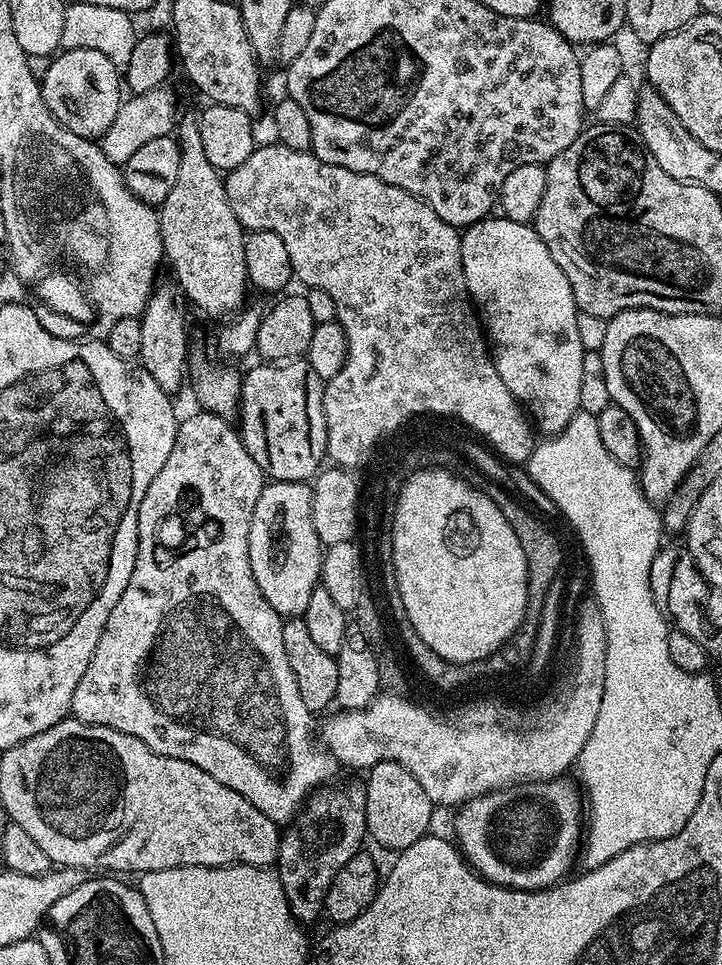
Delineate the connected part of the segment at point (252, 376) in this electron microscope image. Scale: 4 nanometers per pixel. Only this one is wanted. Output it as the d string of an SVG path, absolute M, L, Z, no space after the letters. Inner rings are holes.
M303 359L289 360L287 362L260 362L257 365L257 368L252 368L249 372L245 371L240 381L240 411L238 413L240 424L238 423L238 431L242 442L246 446L250 458L254 458L254 462L258 462L258 466L264 471L265 477L271 478L272 480L311 481L321 471L328 450L326 446L326 434L328 431L326 430L326 418L324 417L325 381L320 380L318 374L314 374L314 370Z

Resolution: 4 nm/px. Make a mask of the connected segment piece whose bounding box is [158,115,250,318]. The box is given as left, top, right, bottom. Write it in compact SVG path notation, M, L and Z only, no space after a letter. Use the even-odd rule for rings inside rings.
M195 115L188 116L185 120L183 117L174 135L180 141L178 178L174 181L170 194L166 194L166 198L158 205L164 258L167 267L172 267L172 272L176 275L177 282L175 283L179 291L183 293L191 307L193 304L194 307L201 308L208 316L228 318L245 307L244 295L250 292L246 274L246 250L244 249L246 230L238 222L234 210L230 210L230 202L226 198L224 189L224 176L217 172L214 166L210 166L206 154L202 151L199 119Z

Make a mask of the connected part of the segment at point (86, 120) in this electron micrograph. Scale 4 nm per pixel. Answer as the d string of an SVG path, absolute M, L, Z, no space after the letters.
M98 50L61 51L51 57L50 63L44 76L42 72L40 89L52 117L86 140L103 136L122 103L122 76L116 64L106 54L98 54Z

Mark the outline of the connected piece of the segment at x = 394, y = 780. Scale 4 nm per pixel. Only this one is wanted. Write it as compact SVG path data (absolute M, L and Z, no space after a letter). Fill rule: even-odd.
M393 760L378 762L367 771L366 776L366 822L371 839L374 838L384 848L399 852L429 833L430 815L435 805L430 802L426 790L404 766Z

